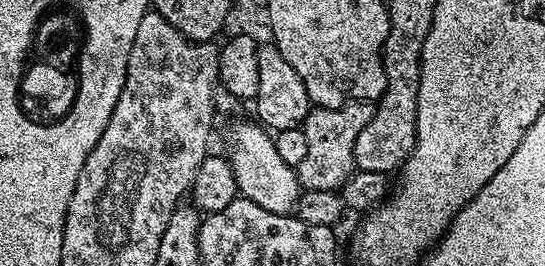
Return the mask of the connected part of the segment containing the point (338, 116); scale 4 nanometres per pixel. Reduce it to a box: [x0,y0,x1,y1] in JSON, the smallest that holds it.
[295,101,374,191]

